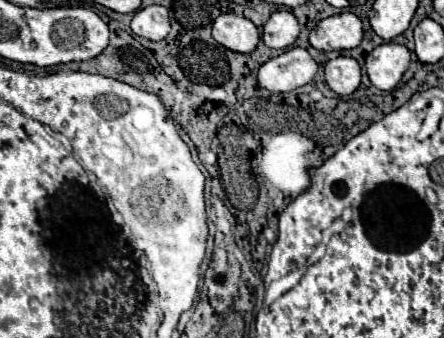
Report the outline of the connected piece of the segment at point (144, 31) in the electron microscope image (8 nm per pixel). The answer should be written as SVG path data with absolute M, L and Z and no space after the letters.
M150 5L146 9L136 11L132 23L132 31L150 41L162 41L170 31L168 9L162 5Z

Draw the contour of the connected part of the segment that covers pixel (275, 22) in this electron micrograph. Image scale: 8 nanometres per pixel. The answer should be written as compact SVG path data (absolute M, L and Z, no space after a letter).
M274 11L264 25L262 39L270 49L286 49L298 39L300 27L290 11Z

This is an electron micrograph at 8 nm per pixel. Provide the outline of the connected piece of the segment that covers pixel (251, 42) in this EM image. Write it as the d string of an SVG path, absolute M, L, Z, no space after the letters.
M222 13L212 25L212 37L230 51L252 53L260 41L256 25L240 15Z

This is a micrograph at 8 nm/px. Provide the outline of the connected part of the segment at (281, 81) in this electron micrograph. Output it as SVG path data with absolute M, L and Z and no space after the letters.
M292 47L282 55L266 61L258 69L258 83L260 87L274 93L294 91L310 83L316 71L318 71L318 65L310 57L310 53L302 47Z

